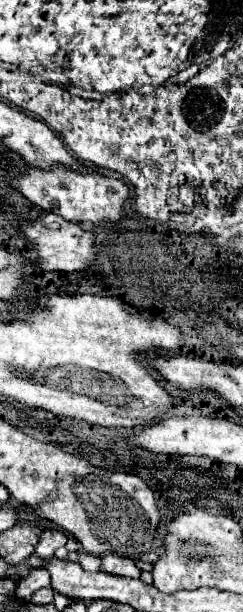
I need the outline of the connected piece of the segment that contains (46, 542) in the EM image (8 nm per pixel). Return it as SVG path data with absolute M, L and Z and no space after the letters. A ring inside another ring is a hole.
M46 529L42 535L40 535L40 541L38 541L38 547L36 547L36 555L46 559L46 557L54 557L54 551L62 545L66 545L68 537L62 533L62 531L56 531L56 529Z

